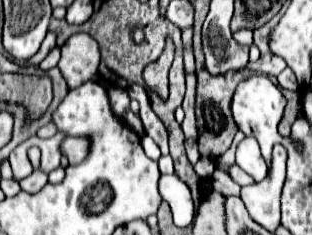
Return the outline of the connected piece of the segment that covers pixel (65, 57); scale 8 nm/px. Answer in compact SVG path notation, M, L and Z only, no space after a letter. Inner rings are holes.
M69 37L61 47L59 69L67 79L69 89L97 79L99 47L93 37Z

